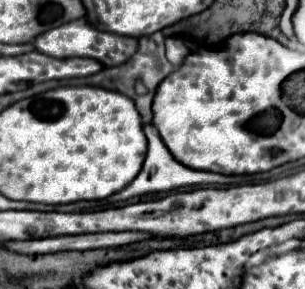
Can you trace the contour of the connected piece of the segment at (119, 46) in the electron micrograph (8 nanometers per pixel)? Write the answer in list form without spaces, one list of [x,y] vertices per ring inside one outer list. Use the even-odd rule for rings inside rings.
[[[82,17],[82,19],[70,21],[66,25],[48,29],[46,33],[42,33],[42,37],[34,39],[34,47],[36,47],[36,51],[57,59],[90,58],[102,61],[104,67],[116,67],[116,65],[122,65],[124,61],[128,61],[138,51],[138,39],[98,31],[90,25],[90,21],[86,21],[86,17]]]

